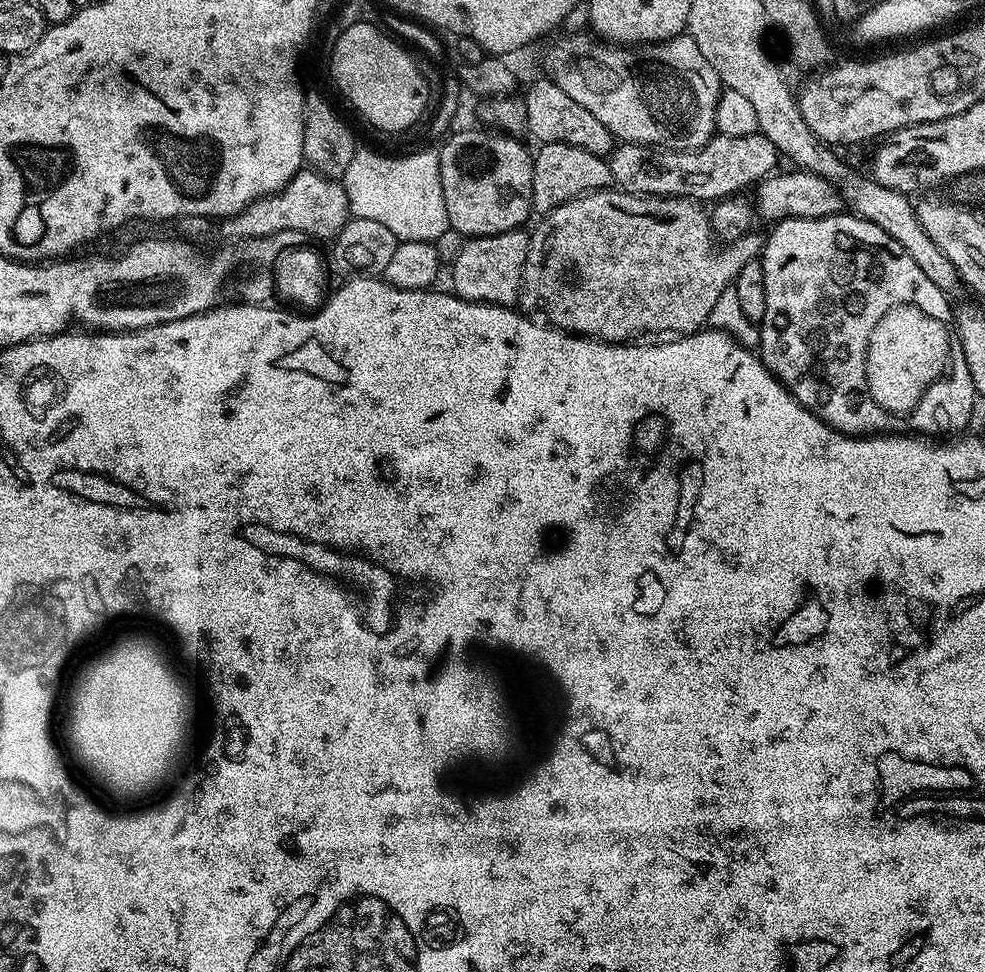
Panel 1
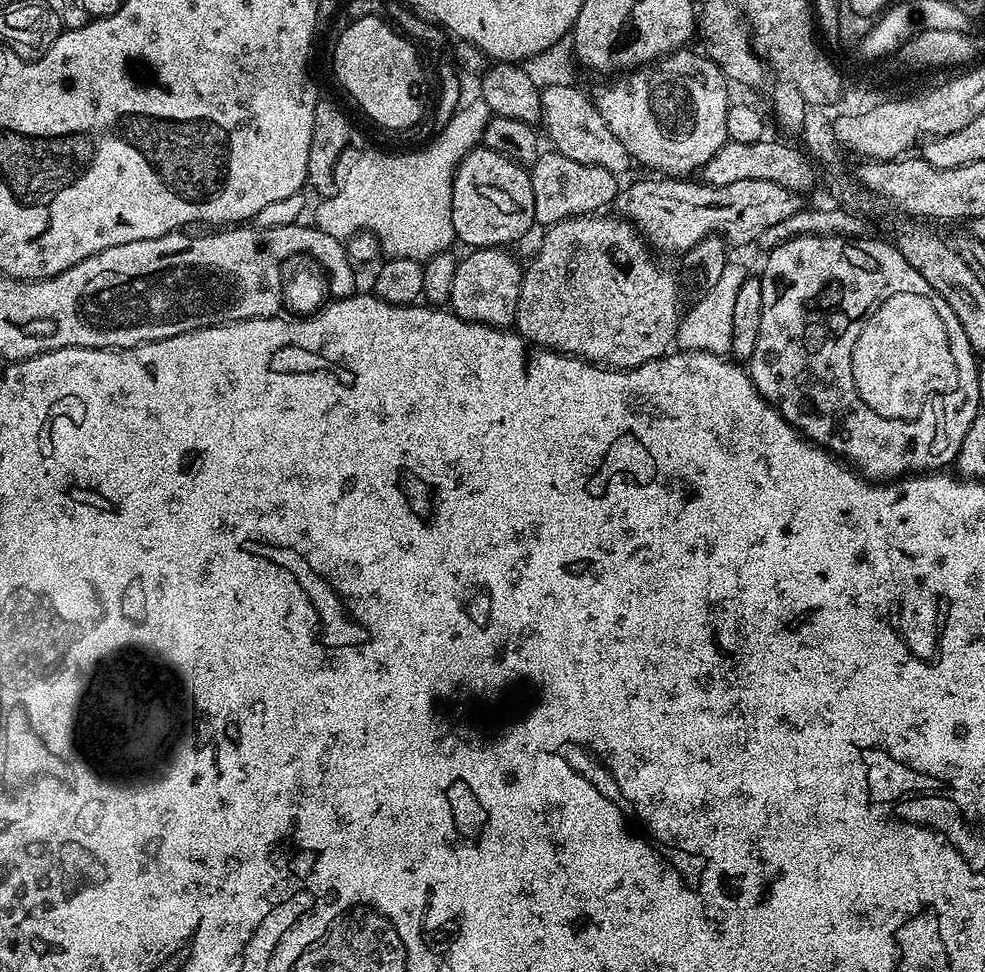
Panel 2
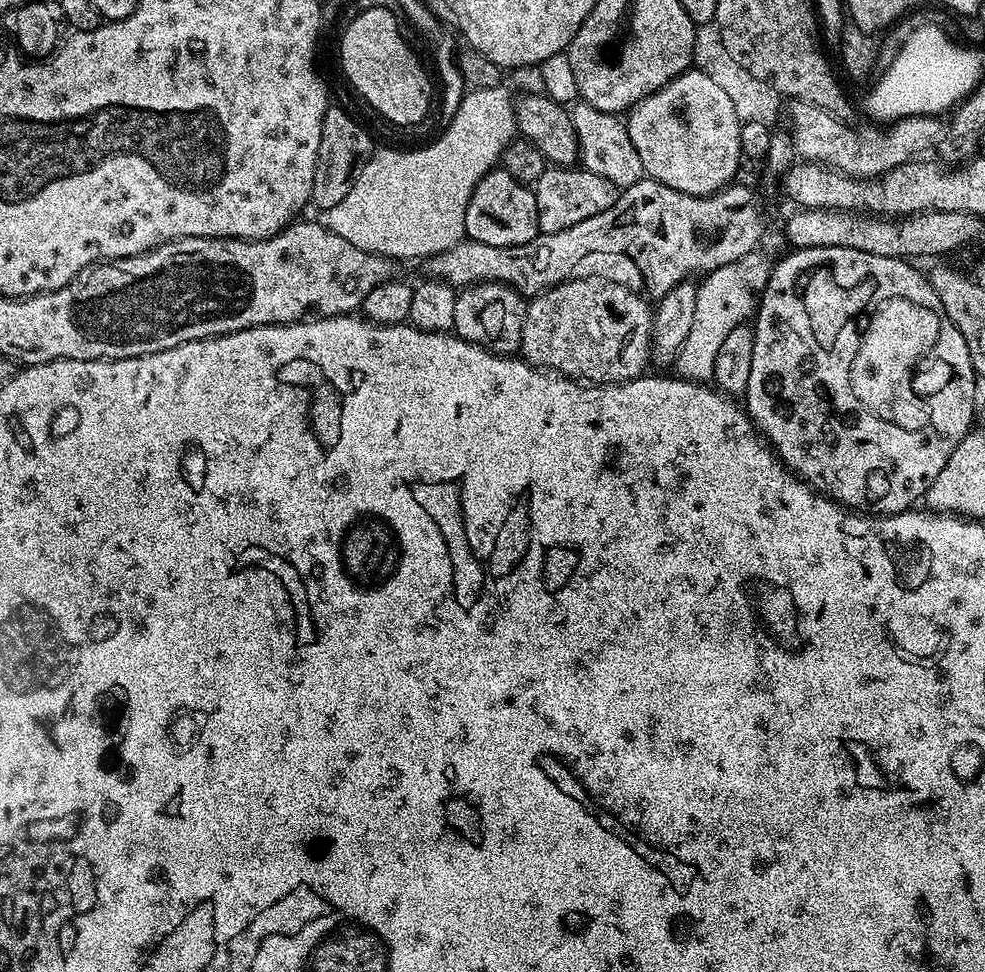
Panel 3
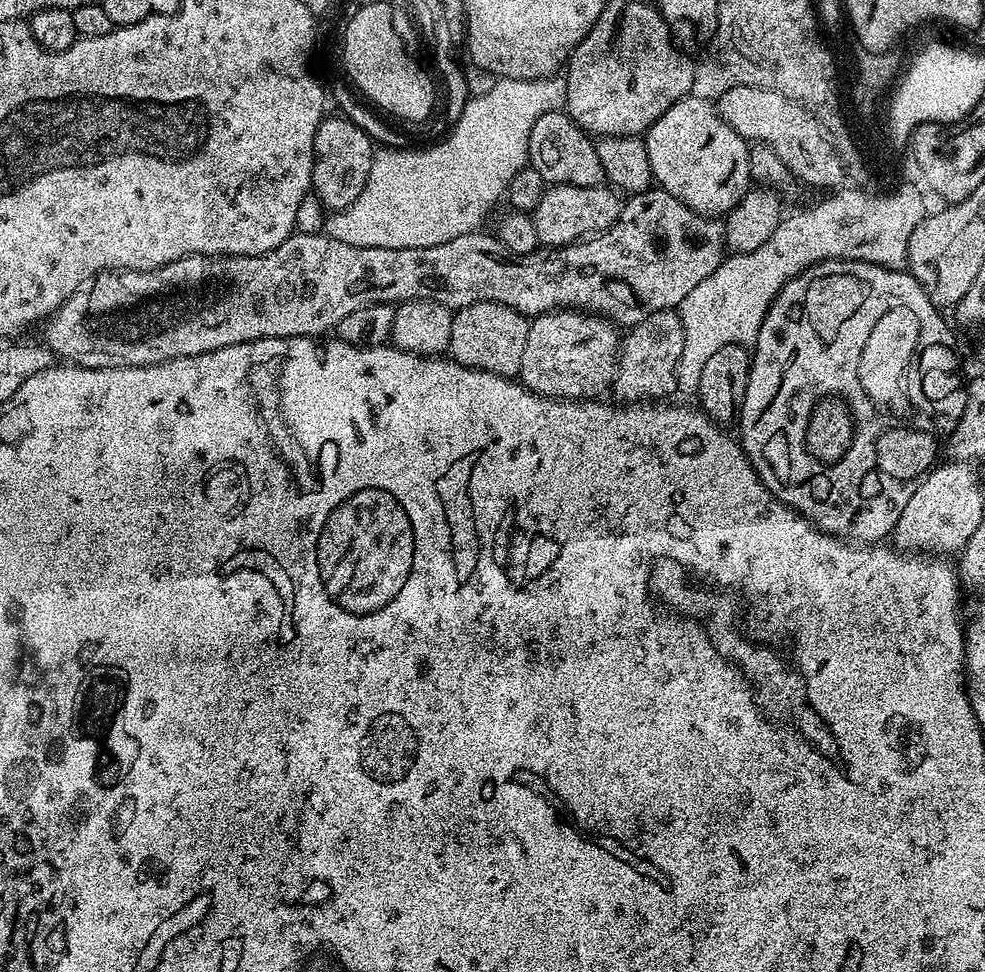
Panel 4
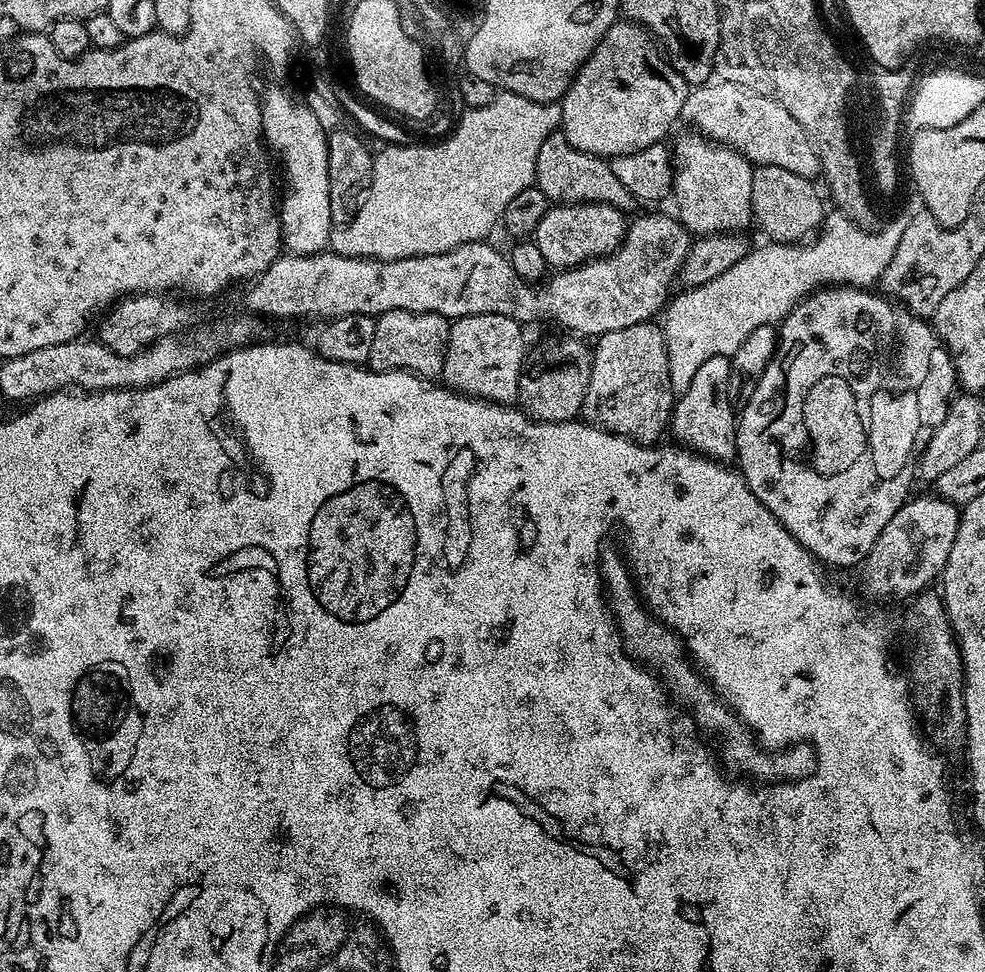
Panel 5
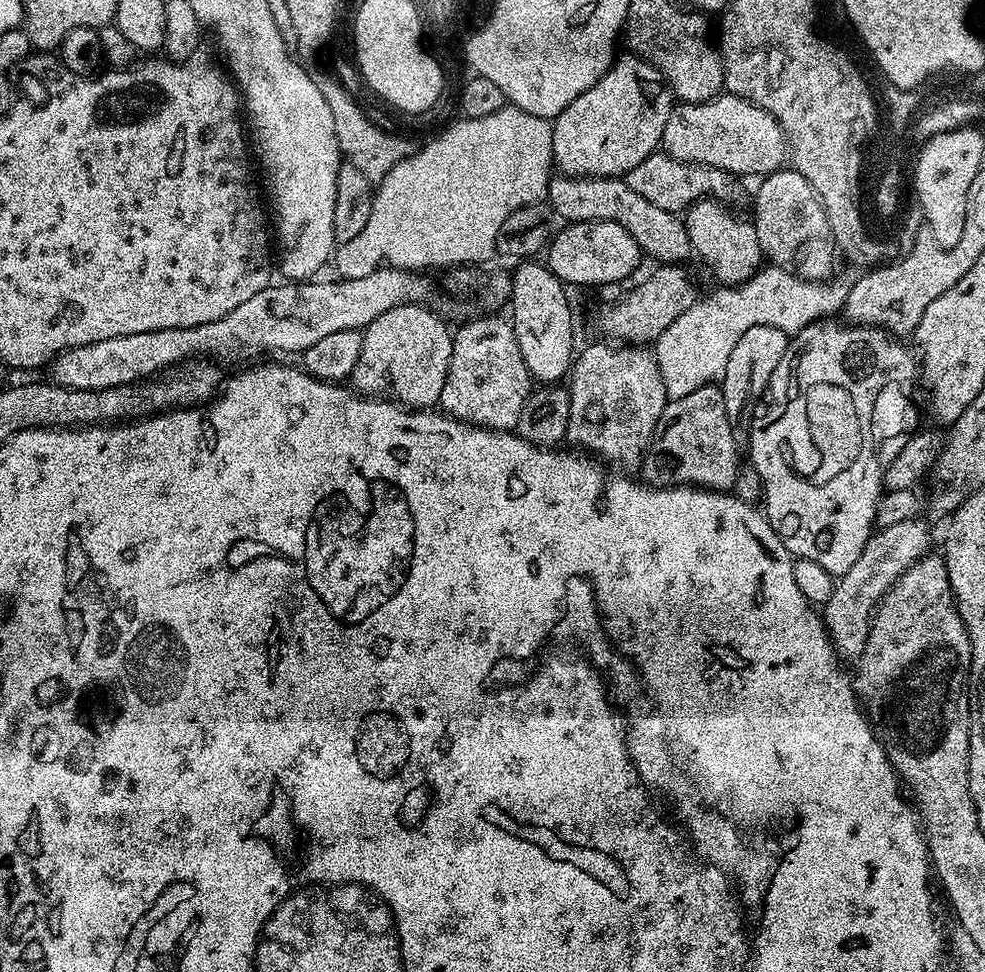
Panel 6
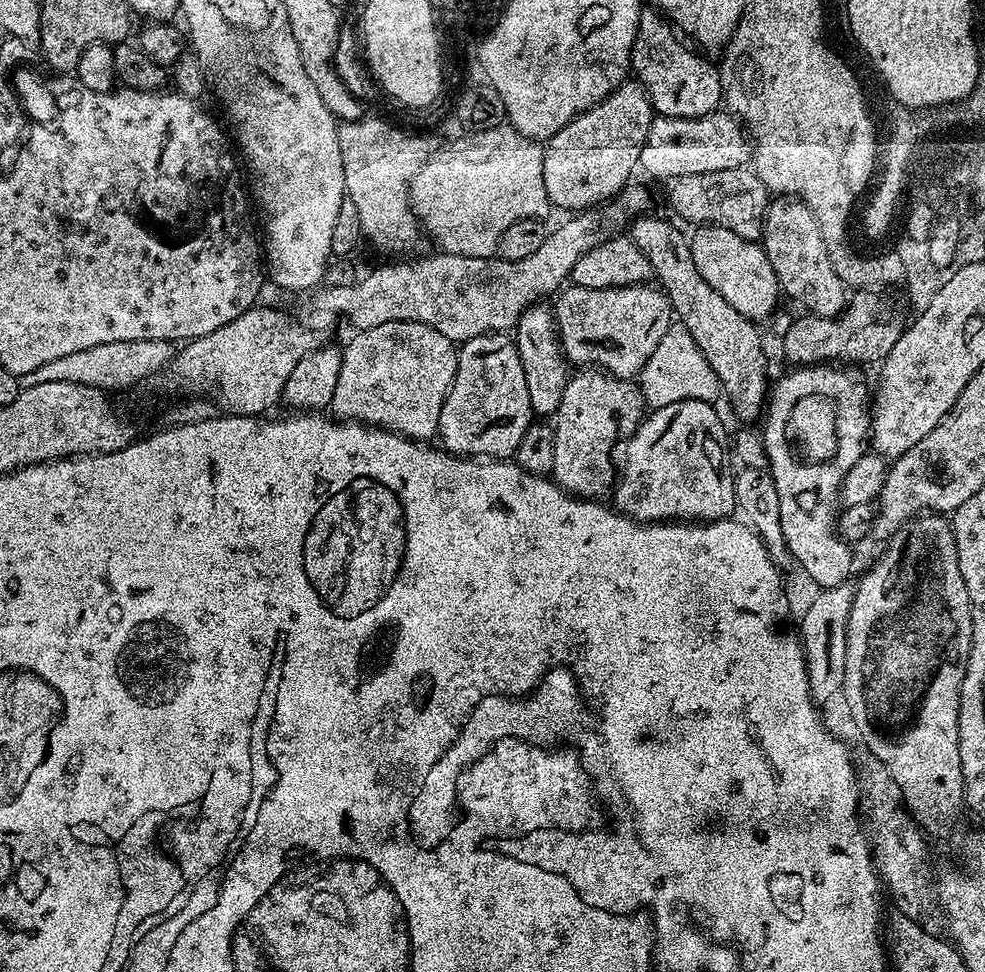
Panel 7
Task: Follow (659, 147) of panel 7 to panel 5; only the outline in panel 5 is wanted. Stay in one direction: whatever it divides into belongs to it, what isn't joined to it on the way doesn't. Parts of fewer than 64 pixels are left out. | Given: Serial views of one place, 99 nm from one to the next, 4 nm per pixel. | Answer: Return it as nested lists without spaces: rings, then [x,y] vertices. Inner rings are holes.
[[[717,79],[715,82],[695,85],[689,91],[680,114],[683,123],[688,123],[689,129],[713,140],[715,144],[725,144],[727,148],[734,149],[745,156],[753,166],[782,166],[782,170],[790,170],[790,174],[798,174],[811,181],[821,175],[820,156],[816,153],[811,138],[806,134],[806,130],[802,130],[798,118],[794,118],[794,114],[790,114],[790,110],[786,110],[786,106],[782,106],[774,98],[758,94],[741,84]]]

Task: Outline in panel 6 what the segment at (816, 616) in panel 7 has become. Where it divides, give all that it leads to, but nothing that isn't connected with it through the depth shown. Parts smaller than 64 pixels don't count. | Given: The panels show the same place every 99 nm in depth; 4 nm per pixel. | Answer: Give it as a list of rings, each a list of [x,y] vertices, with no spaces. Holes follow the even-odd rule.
[[[913,518],[898,522],[895,526],[876,528],[862,554],[858,554],[858,562],[854,562],[854,566],[850,566],[850,570],[846,570],[846,574],[842,574],[833,583],[836,585],[824,604],[822,619],[832,640],[832,648],[841,661],[852,662],[860,657],[866,646],[868,628],[872,625],[872,613],[876,611],[877,604],[915,560],[929,555],[928,543],[932,536],[922,521],[923,519]]]

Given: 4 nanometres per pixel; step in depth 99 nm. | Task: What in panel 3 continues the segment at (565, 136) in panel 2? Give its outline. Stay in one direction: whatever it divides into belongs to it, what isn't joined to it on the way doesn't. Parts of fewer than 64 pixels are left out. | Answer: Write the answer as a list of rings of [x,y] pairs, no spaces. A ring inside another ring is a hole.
[[[576,102],[571,105],[570,115],[580,147],[578,160],[587,172],[599,174],[606,182],[614,182],[618,190],[645,179],[642,158],[638,158],[638,150],[634,150],[634,142],[630,142],[627,123],[617,113],[594,110],[594,106]]]

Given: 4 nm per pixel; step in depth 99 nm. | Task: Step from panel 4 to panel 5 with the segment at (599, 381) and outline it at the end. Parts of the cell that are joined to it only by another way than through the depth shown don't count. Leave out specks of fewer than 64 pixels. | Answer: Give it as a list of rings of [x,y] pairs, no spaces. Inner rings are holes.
[[[564,334],[561,340],[544,340],[527,353],[518,382],[518,404],[524,413],[542,422],[566,422],[580,416],[592,369],[592,348],[584,344],[583,339]]]

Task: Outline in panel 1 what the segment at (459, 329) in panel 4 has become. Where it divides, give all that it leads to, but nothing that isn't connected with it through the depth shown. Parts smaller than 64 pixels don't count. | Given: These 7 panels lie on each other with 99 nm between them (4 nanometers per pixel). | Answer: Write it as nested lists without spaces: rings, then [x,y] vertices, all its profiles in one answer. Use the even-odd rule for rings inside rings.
[[[524,230],[473,236],[465,239],[462,250],[450,263],[455,295],[474,304],[512,306],[519,301],[522,270],[526,266],[529,233]]]

